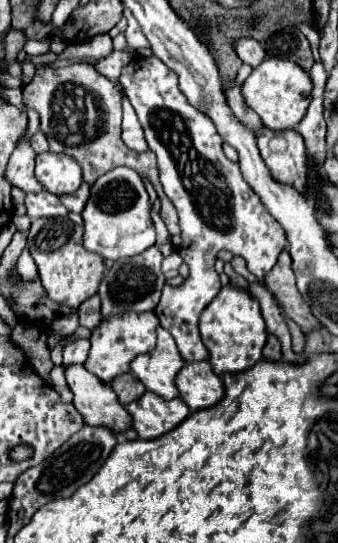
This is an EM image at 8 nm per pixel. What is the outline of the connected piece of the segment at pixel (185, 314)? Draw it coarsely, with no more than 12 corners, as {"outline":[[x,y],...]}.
{"outline":[[157,57],[119,81],[189,265],[155,313],[187,363],[225,249],[261,281],[287,247],[217,127]]}

